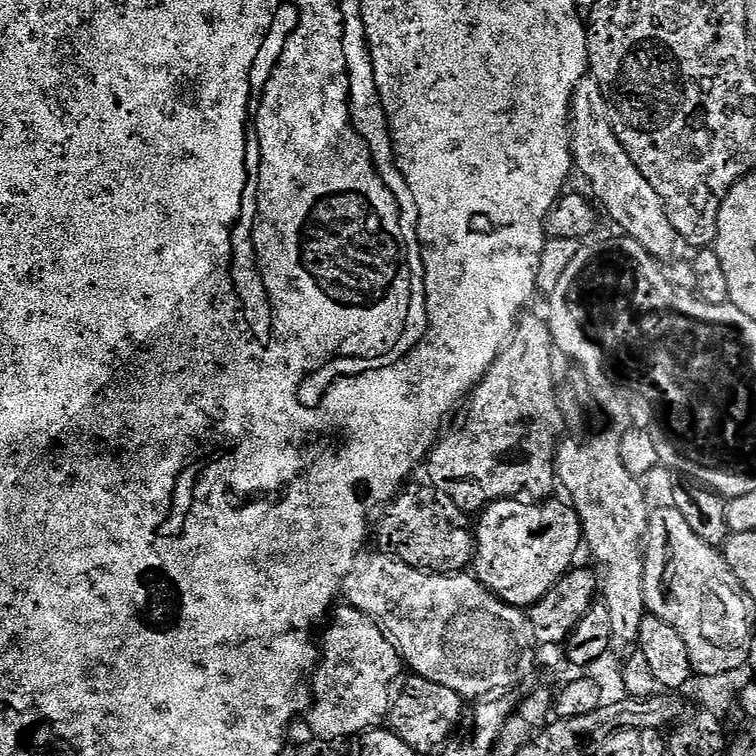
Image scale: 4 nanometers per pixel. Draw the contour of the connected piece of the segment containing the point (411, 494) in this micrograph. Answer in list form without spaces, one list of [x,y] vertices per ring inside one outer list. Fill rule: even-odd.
[[[430,486],[424,488],[405,487],[396,493],[387,504],[383,505],[384,517],[376,528],[376,536],[380,539],[379,551],[384,554],[391,553],[393,557],[411,568],[421,568],[424,572],[433,574],[460,574],[464,568],[473,563],[474,540],[471,529],[464,525],[465,513],[460,511],[454,502],[450,502],[440,492],[435,492]]]

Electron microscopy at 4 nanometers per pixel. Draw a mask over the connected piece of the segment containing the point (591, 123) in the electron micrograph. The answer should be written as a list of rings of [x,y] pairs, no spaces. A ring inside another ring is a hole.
[[[591,78],[581,80],[572,94],[570,147],[575,171],[588,179],[593,194],[600,199],[599,207],[608,211],[609,218],[618,226],[616,228],[630,238],[637,239],[652,257],[670,255],[678,245],[678,237],[674,226],[670,226],[664,203],[658,194],[654,194],[654,186],[642,178],[638,166],[630,162],[630,154],[626,154],[618,142],[612,123],[608,121],[602,90],[598,82]],[[608,188],[613,188],[616,196],[608,197]]]

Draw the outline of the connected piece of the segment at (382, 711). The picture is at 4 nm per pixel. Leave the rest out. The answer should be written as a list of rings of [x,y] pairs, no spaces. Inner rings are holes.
[[[340,607],[331,613],[332,625],[325,630],[324,641],[321,639],[318,644],[322,659],[311,673],[312,709],[308,712],[308,728],[320,742],[337,742],[347,736],[356,738],[370,728],[381,727],[388,718],[394,685],[402,676],[400,655],[375,620],[356,608]]]

